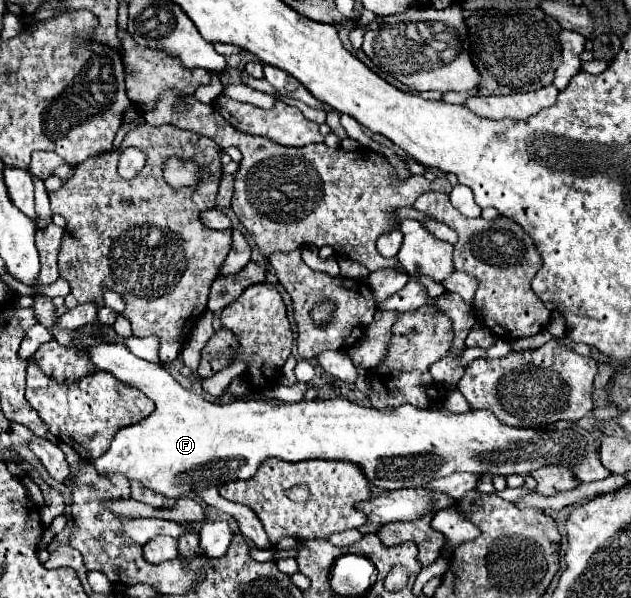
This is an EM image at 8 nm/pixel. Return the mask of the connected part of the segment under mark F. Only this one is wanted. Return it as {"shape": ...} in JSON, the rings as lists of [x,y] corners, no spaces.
{"shape":[[[36,295],[34,313],[38,321],[54,333],[54,339],[62,345],[74,345],[74,339],[80,339],[80,345],[86,347],[90,361],[102,369],[112,373],[122,383],[130,383],[132,387],[140,389],[148,399],[154,401],[156,409],[144,421],[134,423],[126,429],[120,429],[110,445],[110,449],[94,461],[94,467],[100,475],[124,475],[128,481],[136,481],[142,487],[156,491],[164,497],[194,497],[196,489],[218,487],[228,481],[250,479],[260,469],[266,459],[284,459],[284,461],[308,461],[308,459],[344,459],[360,465],[368,477],[368,481],[380,489],[402,489],[402,487],[422,487],[432,479],[446,477],[458,471],[468,473],[490,473],[490,475],[530,475],[534,469],[544,465],[568,465],[574,469],[574,475],[580,481],[598,481],[606,479],[612,473],[600,463],[600,457],[594,449],[592,435],[578,427],[572,421],[558,421],[554,425],[542,429],[518,429],[502,425],[494,413],[482,411],[468,411],[462,415],[450,413],[446,409],[432,411],[432,409],[416,409],[412,405],[402,405],[396,409],[372,409],[360,407],[346,399],[330,399],[330,401],[298,401],[298,403],[282,403],[272,405],[268,401],[256,399],[236,399],[232,403],[216,403],[208,401],[202,395],[182,387],[162,365],[150,363],[146,359],[136,357],[126,345],[122,343],[104,343],[92,337],[74,337],[72,329],[58,329],[54,305],[48,297]]]}

